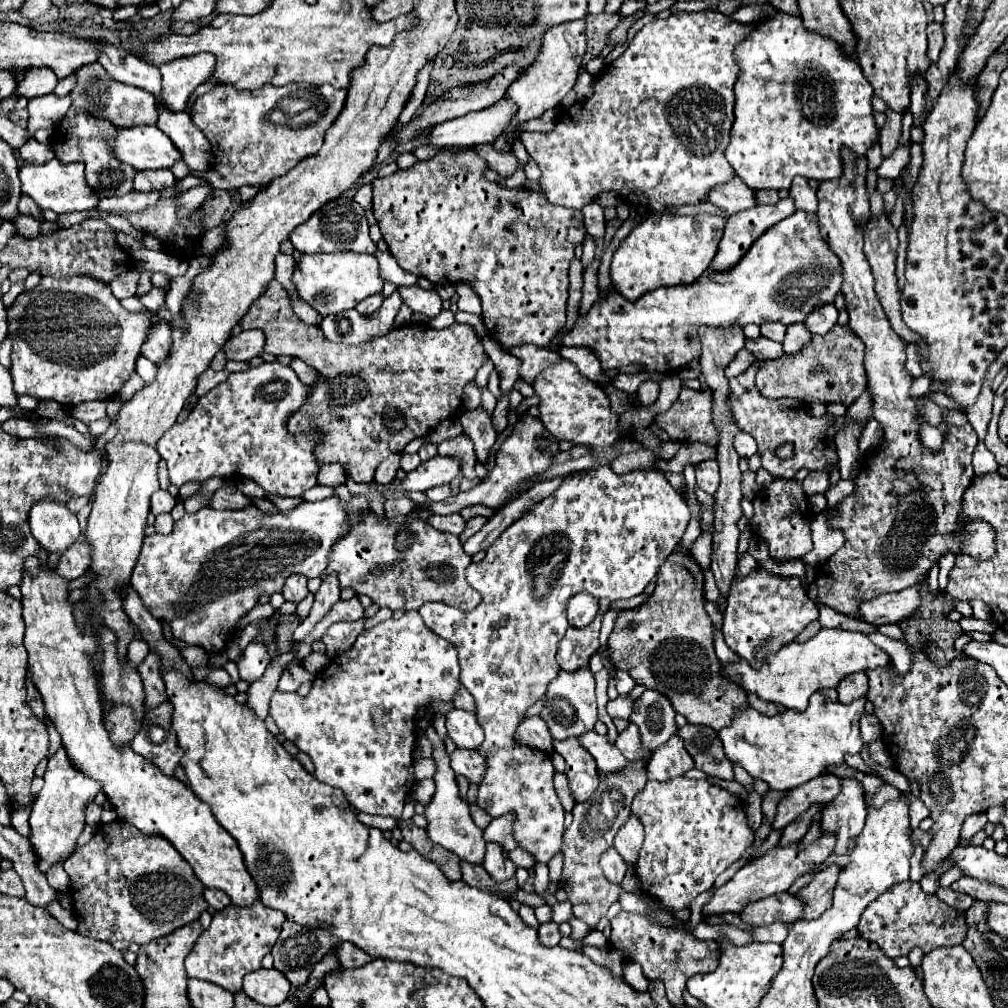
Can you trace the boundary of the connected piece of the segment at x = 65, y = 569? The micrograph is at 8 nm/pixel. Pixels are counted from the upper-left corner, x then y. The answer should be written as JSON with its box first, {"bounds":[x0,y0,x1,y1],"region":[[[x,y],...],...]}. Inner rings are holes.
{"bounds":[56,542,88,580],"region":[[[76,542],[76,546],[72,546],[72,550],[64,554],[64,558],[60,558],[56,572],[62,578],[76,580],[86,572],[86,568],[88,568],[88,546],[84,546],[82,542]]]}

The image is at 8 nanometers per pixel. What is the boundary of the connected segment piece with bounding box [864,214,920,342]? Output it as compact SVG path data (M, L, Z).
M880 216L880 218L870 218L864 230L864 254L872 266L872 274L876 278L876 294L880 298L880 304L892 324L892 330L904 340L904 342L918 342L920 338L916 336L914 330L908 330L908 326L904 326L904 320L900 316L900 290L896 286L896 274L894 274L894 264L896 264L896 248L898 248L898 236L894 226L888 222L888 216Z

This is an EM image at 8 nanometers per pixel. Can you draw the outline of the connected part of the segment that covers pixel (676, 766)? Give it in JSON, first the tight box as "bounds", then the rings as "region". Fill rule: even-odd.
{"bounds":[648,736,692,780],"region":[[[672,736],[664,746],[658,746],[648,764],[648,778],[650,780],[670,780],[676,776],[682,776],[684,772],[692,770],[692,758],[684,748],[684,740],[680,736]]]}

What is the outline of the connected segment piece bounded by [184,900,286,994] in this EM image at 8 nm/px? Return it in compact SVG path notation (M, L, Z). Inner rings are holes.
M260 900L246 908L230 904L228 908L216 912L212 916L210 928L206 928L200 934L198 942L186 956L186 962L184 962L186 974L190 978L218 984L218 986L226 988L228 992L236 994L238 990L242 990L242 978L248 972L260 968L262 958L266 954L270 954L270 950L278 942L284 920L286 920L286 916L280 910L272 910L272 908L264 906Z

